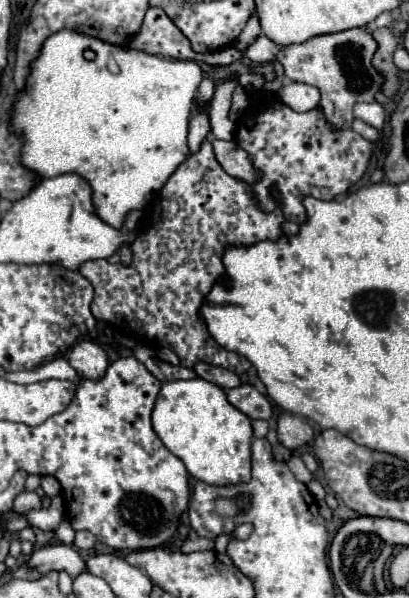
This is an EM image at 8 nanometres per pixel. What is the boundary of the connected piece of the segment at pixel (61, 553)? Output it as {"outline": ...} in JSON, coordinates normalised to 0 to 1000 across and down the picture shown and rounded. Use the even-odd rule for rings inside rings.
{"outline":[[[149,906],[90,916],[61,943],[100,960],[115,960],[125,953],[159,953],[178,967],[208,953],[208,936],[193,930],[193,923],[178,913]]]}

